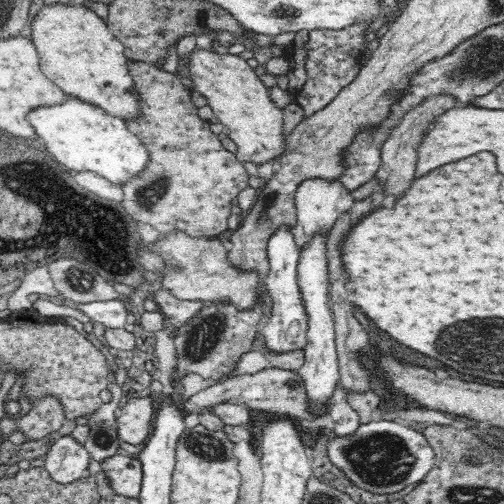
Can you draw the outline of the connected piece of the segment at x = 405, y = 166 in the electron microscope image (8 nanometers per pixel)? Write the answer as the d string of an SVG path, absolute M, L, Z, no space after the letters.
M434 96L434 98L424 100L420 106L412 108L412 110L400 120L398 126L394 128L389 140L383 145L381 151L382 163L376 174L376 176L382 180L382 184L384 184L386 190L394 192L394 196L402 196L402 192L408 190L410 180L412 180L414 174L416 174L416 172L414 172L414 162L416 162L414 146L422 142L424 129L435 116L456 106L458 106L458 104L451 96Z

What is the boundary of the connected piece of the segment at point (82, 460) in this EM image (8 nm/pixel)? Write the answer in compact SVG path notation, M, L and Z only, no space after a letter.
M72 435L55 440L45 454L45 470L51 478L61 483L74 482L90 464L90 453Z

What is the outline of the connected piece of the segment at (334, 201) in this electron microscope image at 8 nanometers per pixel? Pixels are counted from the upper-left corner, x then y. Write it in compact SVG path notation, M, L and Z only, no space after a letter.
M312 178L302 181L295 190L296 224L291 228L298 248L306 244L314 233L328 233L340 213L352 208L355 199L340 179Z

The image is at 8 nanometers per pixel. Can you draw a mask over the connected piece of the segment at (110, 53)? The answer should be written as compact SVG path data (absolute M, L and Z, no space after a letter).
M44 3L30 22L39 68L60 90L86 100L110 115L137 117L137 94L127 69L125 46L94 10L70 3Z

